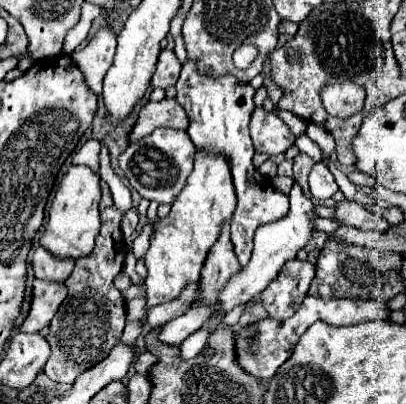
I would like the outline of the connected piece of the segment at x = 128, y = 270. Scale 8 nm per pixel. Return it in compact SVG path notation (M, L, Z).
M128 252L125 258L123 271L131 278L136 286L144 286L144 278L140 278L135 271L137 259L132 252Z

